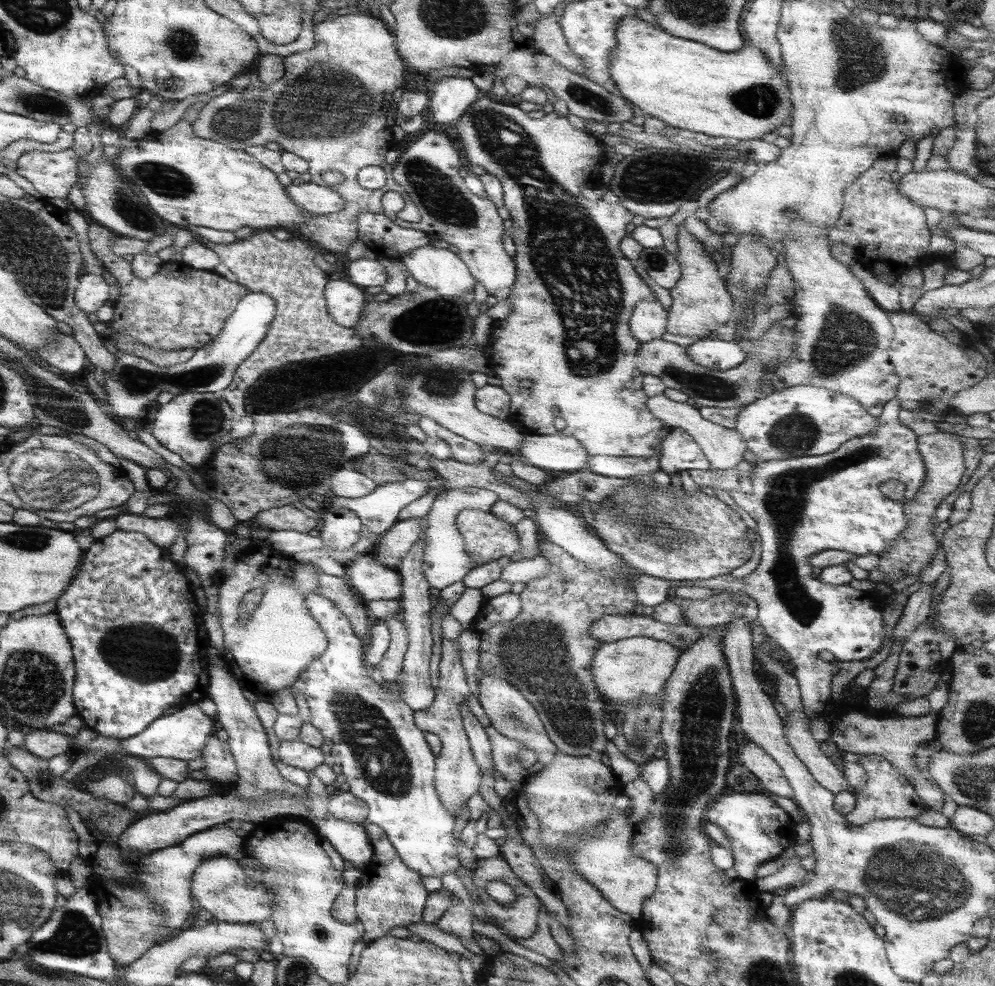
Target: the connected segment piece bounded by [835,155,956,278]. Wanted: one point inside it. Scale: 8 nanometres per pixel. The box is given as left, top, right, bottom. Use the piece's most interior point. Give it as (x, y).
(894, 238)

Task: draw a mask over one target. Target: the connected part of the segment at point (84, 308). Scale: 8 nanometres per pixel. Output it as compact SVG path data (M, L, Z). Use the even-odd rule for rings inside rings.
M83 272L75 290L76 306L84 314L92 314L109 302L109 290L108 283L104 281L102 275Z

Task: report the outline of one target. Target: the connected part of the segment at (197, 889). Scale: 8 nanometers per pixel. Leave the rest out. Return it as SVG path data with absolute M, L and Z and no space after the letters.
M225 854L211 856L196 868L191 893L197 907L207 910L218 921L229 924L264 923L271 917L275 905L275 894L260 881L258 874L250 879L238 860Z

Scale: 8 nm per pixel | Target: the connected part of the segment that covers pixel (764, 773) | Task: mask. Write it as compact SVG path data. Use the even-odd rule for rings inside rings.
M750 742L739 750L738 754L742 766L745 766L759 780L761 789L766 788L768 792L784 798L794 797L790 783L787 778L784 778L780 765L758 745Z

